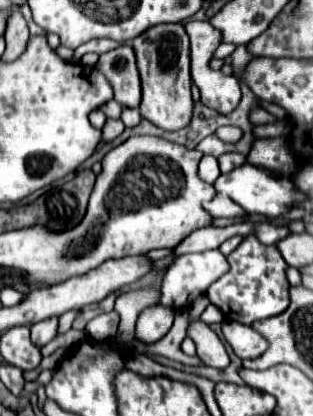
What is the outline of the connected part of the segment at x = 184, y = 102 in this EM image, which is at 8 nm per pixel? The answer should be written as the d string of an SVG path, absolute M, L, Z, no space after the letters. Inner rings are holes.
M158 24L150 32L132 40L136 52L140 80L142 80L142 102L140 114L154 126L176 132L190 124L192 120L192 78L190 78L190 42L182 24Z

